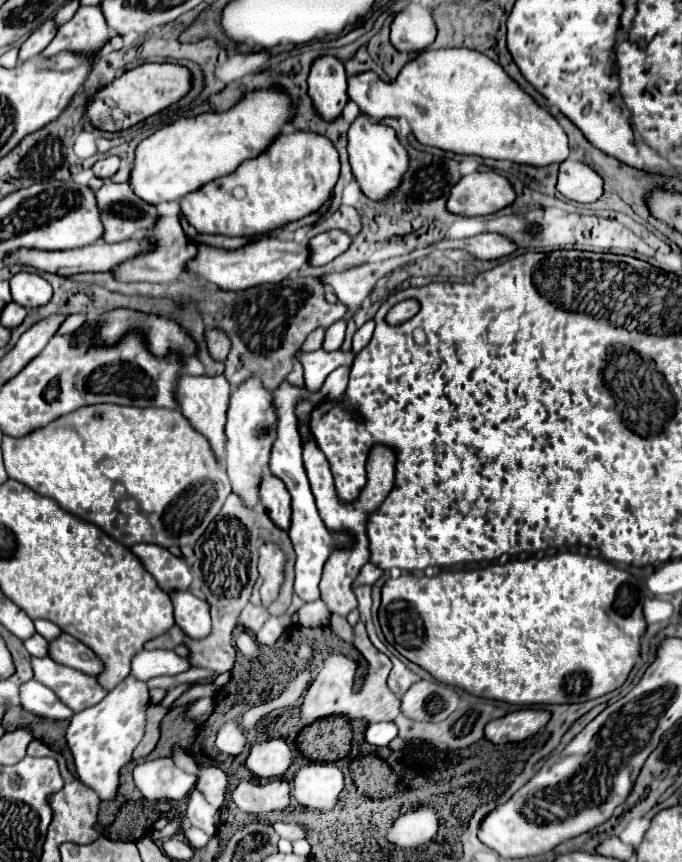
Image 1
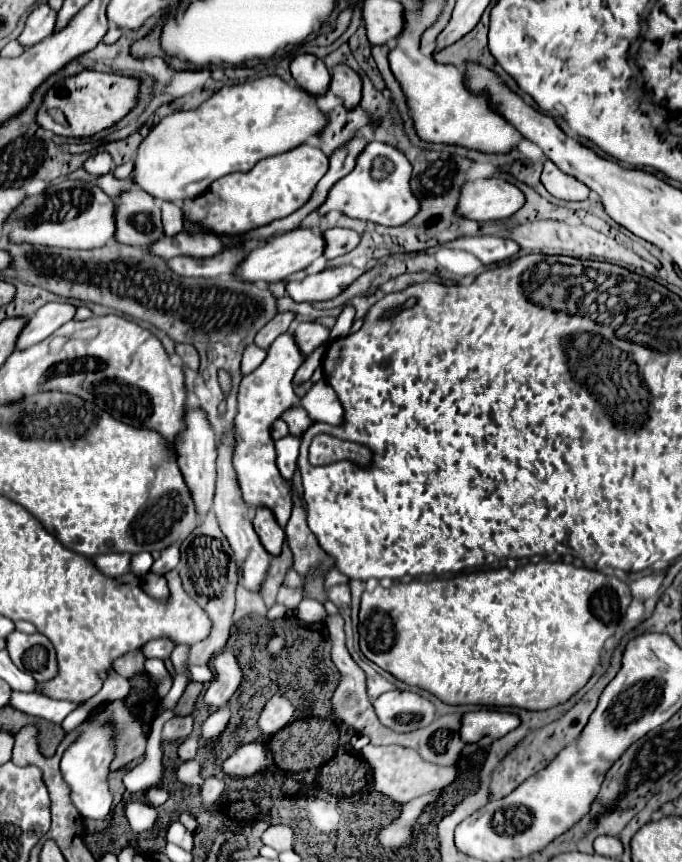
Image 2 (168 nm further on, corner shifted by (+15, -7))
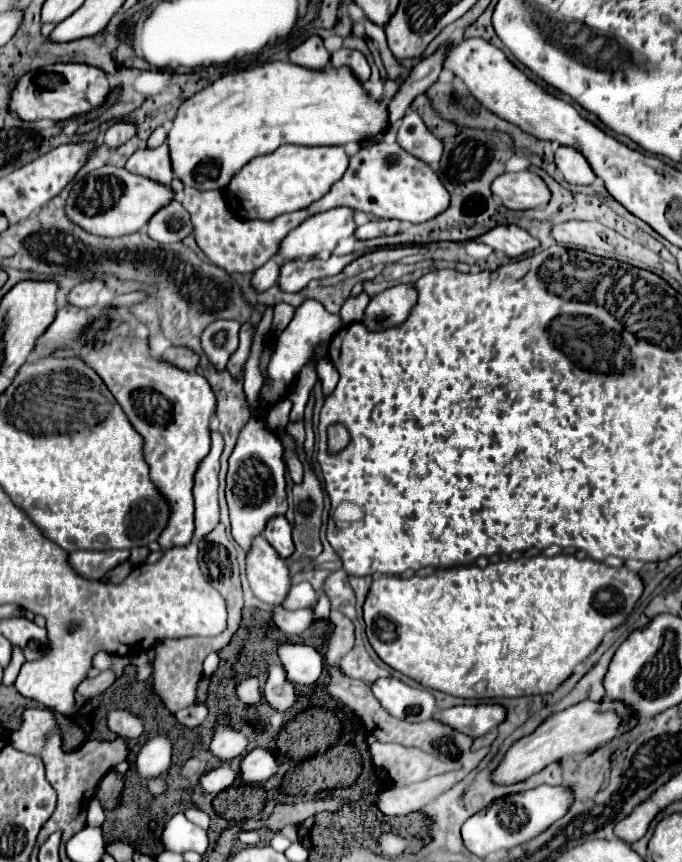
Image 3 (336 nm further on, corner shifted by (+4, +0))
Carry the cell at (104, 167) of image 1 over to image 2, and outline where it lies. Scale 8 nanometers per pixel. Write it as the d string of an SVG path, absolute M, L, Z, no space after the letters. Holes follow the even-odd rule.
M99 153L99 155L93 155L85 161L83 169L89 173L89 175L105 175L111 171L111 155L109 153Z

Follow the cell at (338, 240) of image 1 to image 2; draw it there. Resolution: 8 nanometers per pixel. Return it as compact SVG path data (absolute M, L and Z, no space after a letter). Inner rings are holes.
M333 227L333 229L327 229L327 231L323 233L323 239L325 239L323 257L325 257L325 259L335 259L335 257L345 255L345 253L349 253L351 249L357 247L357 243L359 243L359 233L355 233L355 231L351 231L351 229Z

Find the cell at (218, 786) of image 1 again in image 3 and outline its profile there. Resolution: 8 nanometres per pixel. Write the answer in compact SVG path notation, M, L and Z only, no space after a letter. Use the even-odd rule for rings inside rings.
M190 808L190 810L184 812L184 816L186 816L190 822L194 822L196 826L200 826L200 828L204 828L204 830L208 828L208 822L210 822L210 820L208 820L208 814L204 814L202 810L198 810L198 808Z

